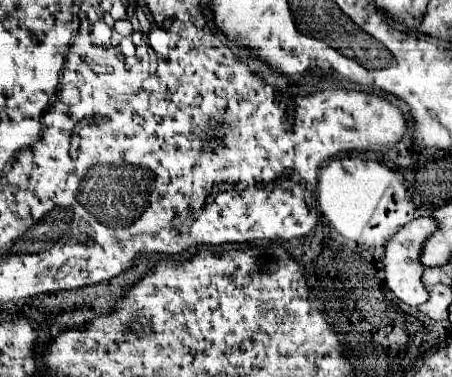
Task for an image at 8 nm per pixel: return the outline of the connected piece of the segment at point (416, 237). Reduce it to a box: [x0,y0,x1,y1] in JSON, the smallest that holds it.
[384,217,436,307]

